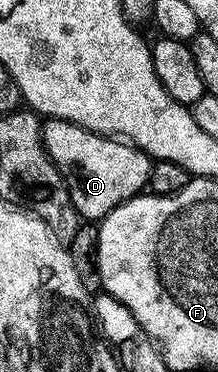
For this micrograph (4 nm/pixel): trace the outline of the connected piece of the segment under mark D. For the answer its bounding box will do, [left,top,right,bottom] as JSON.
[42,120,152,218]

